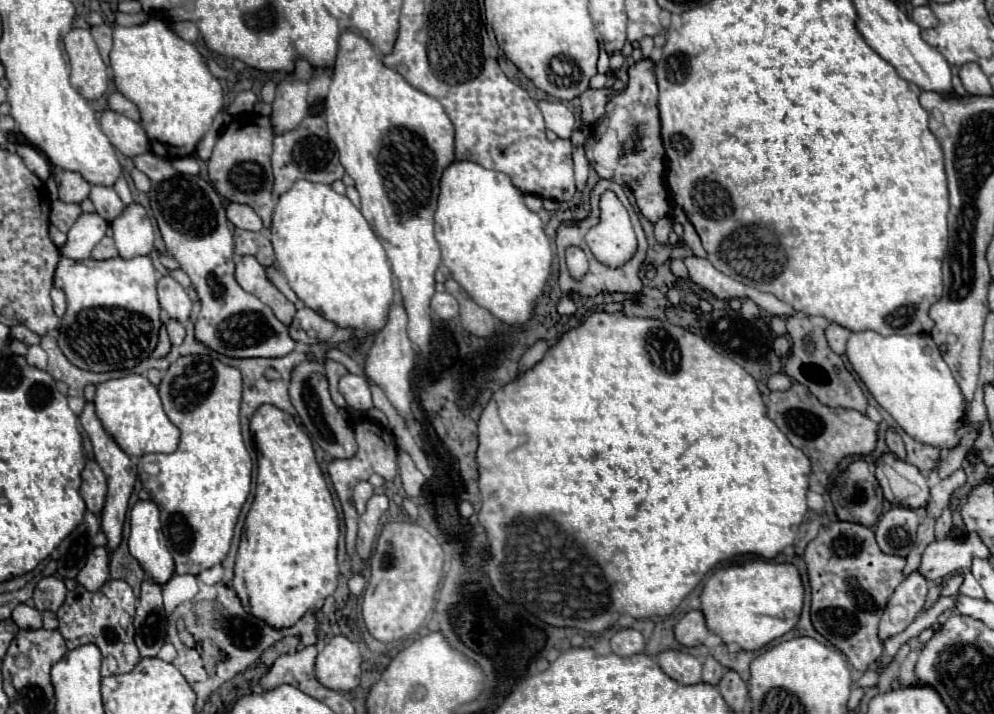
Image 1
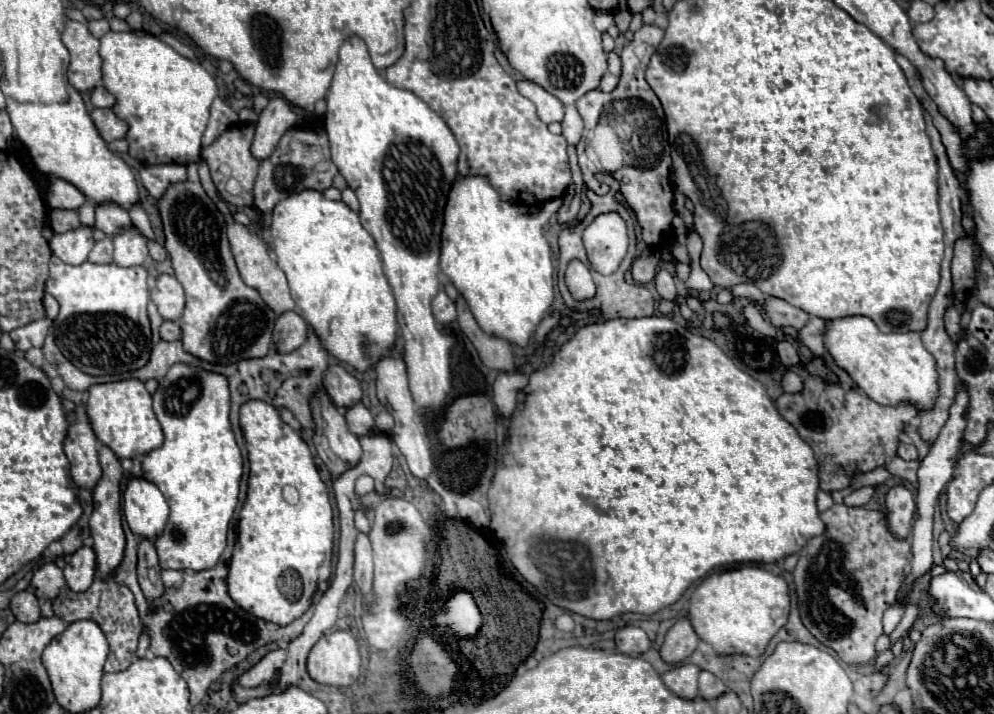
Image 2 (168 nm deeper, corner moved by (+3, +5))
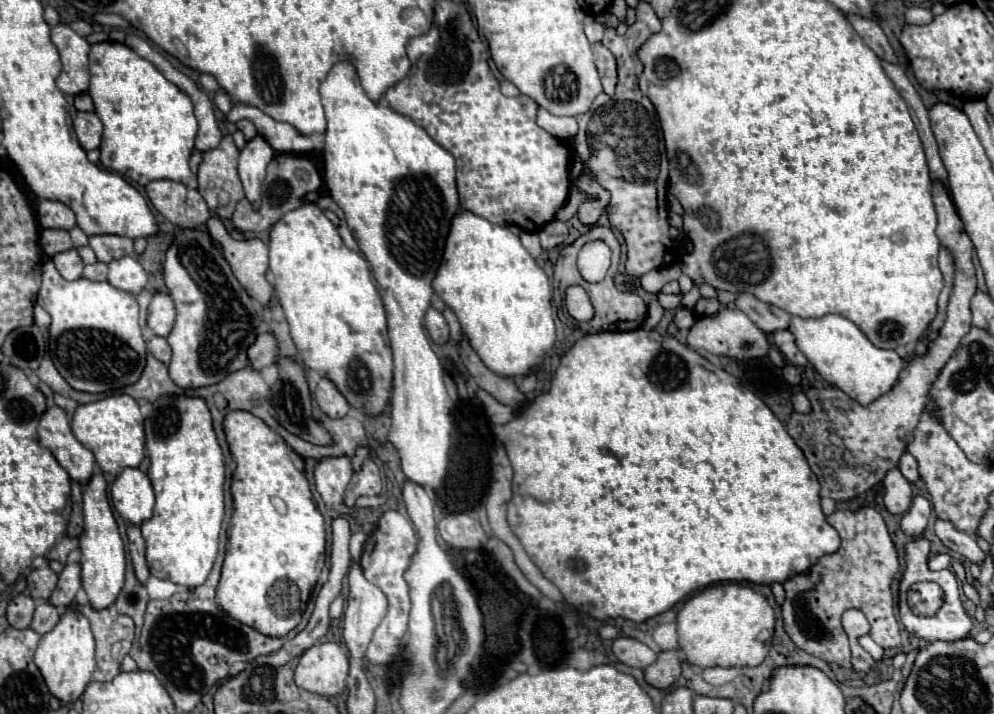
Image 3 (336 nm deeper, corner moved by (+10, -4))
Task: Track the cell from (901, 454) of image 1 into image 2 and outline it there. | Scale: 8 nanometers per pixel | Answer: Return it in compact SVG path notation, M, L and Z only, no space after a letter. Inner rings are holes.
M901 440L899 448L897 448L897 456L901 456L903 460L915 460L917 458L917 450L915 450L915 446L911 442Z

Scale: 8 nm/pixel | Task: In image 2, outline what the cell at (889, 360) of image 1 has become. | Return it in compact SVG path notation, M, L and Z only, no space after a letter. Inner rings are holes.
M849 316L831 320L825 332L825 346L837 366L845 368L853 382L875 402L897 406L911 402L919 412L931 410L939 396L939 374L935 358L923 348L919 332L883 334L869 318Z

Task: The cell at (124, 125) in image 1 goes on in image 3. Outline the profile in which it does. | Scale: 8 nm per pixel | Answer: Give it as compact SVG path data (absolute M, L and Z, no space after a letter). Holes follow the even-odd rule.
M78 113L74 117L74 133L86 151L100 147L102 123L100 123L98 115L96 113Z

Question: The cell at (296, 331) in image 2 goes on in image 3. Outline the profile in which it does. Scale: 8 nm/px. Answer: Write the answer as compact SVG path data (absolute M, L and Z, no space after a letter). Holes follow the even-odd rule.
M270 333L258 335L256 343L248 347L248 363L256 371L262 371L264 367L272 365L276 361L276 355L278 355L278 343Z

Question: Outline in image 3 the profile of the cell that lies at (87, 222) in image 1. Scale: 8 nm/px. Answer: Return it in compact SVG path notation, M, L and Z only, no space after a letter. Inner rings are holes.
M76 249L72 251L62 251L58 255L52 257L58 273L66 279L66 281L74 281L74 279L80 279L82 277L82 269L84 269L84 263L80 259L80 255L76 253Z

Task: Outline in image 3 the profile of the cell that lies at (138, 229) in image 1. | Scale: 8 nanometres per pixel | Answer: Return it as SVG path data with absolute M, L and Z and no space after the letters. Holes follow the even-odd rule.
M136 257L116 259L116 261L108 263L108 269L110 269L108 283L112 283L112 287L116 287L116 289L128 291L130 295L138 295L146 287L148 275Z

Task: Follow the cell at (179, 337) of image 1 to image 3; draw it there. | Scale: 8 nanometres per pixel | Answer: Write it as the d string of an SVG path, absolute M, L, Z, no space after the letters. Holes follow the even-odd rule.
M150 335L148 341L146 341L146 345L148 345L148 351L150 351L156 359L160 359L164 365L170 363L170 345L168 345L168 341L166 341L164 337Z

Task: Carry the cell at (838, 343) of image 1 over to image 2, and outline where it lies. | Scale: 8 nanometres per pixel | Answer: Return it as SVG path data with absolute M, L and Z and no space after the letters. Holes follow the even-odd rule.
M811 318L809 324L803 326L801 334L801 342L815 354L815 356L823 356L827 352L825 348L825 328L827 328L829 320L823 318Z

